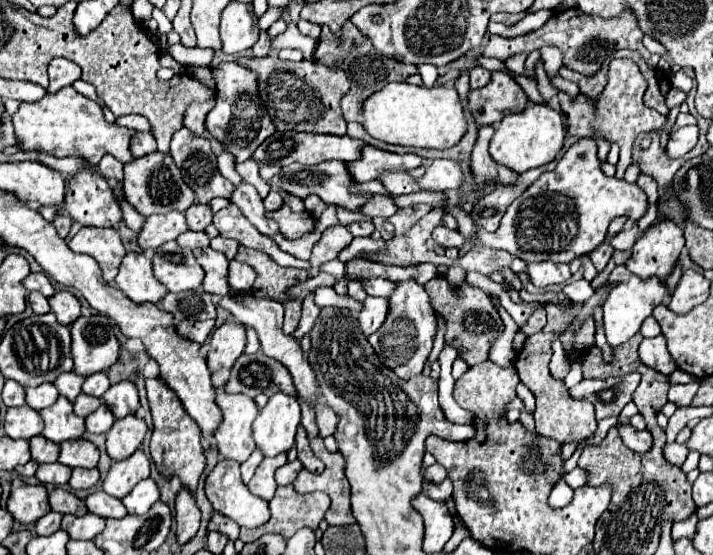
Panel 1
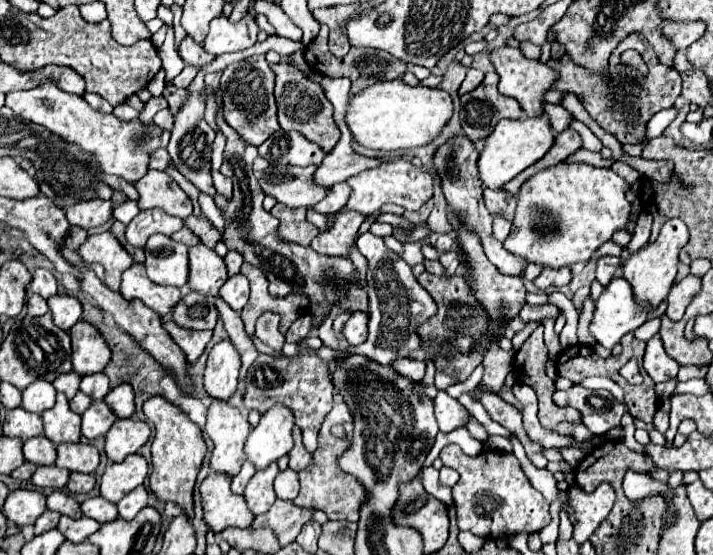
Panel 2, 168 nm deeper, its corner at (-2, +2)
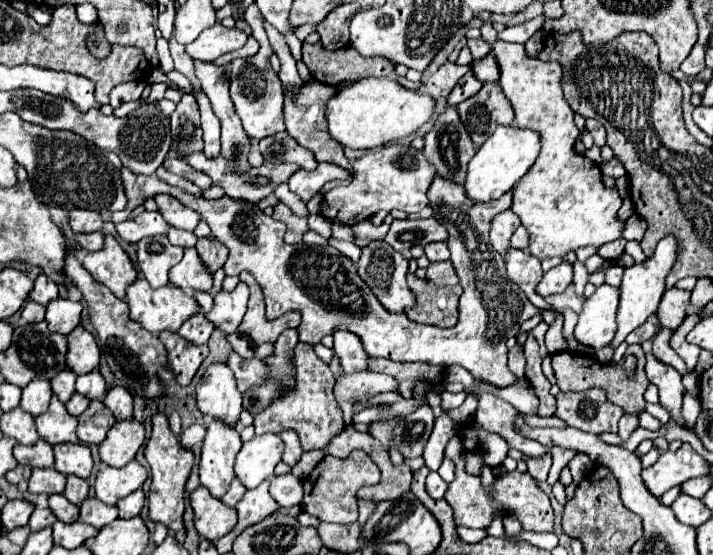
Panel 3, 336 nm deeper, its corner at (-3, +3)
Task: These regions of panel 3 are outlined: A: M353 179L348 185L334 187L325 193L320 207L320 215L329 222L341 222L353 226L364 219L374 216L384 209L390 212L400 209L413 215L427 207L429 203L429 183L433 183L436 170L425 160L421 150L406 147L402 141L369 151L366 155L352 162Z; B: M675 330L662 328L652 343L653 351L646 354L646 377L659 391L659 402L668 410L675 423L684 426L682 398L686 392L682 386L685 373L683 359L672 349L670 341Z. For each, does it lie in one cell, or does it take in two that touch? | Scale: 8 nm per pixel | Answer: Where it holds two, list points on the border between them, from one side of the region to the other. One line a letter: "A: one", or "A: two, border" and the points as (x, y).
A: one
B: two, border (651, 354), (654, 354), (661, 361), (670, 364), (681, 374)

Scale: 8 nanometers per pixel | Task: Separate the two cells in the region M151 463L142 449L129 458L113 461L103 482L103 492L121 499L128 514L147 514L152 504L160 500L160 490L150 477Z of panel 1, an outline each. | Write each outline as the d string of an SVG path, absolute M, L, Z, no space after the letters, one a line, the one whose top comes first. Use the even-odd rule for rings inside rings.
M142 449L136 450L129 458L113 461L103 482L103 492L113 498L124 498L138 482L150 477L151 463L150 456L144 454Z
M151 477L138 482L138 485L129 494L121 498L128 514L143 515L147 514L152 504L160 500L160 490Z

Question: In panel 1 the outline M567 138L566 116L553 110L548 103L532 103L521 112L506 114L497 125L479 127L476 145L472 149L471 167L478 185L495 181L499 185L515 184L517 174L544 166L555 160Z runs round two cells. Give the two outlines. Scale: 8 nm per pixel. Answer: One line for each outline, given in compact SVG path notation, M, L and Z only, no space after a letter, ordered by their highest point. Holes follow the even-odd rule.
M532 103L521 112L506 114L495 125L495 133L489 143L489 156L497 166L507 166L514 173L522 174L555 160L567 138L566 116L553 110L548 103Z
M495 125L479 127L476 145L471 154L471 167L477 176L475 181L478 185L485 185L489 181L495 181L499 185L515 184L517 173L507 169L507 166L497 166L489 156L489 143L494 133Z

